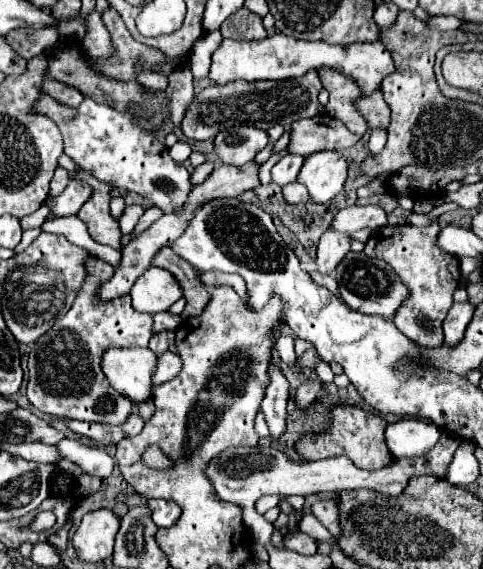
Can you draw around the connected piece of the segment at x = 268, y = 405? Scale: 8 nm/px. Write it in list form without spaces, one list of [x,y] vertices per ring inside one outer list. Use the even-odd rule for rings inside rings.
[[[271,359],[269,361],[269,385],[265,389],[261,411],[265,413],[265,421],[269,425],[273,439],[285,433],[287,403],[289,403],[289,381],[285,379],[283,371],[277,367],[275,359]]]

